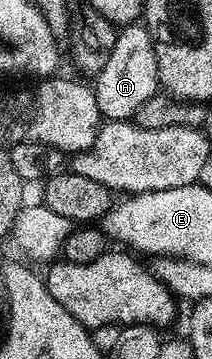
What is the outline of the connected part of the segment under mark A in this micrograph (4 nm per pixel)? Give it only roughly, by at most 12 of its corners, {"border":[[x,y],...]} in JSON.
{"border":[[117,30],[93,82],[99,114],[128,121],[159,92],[150,30]]}

